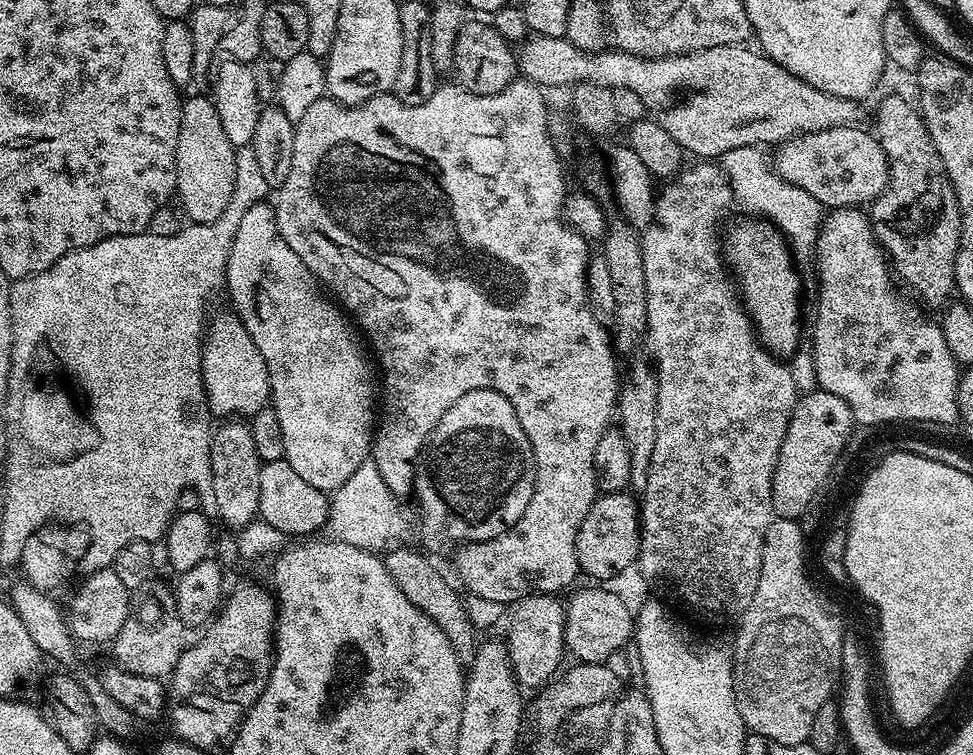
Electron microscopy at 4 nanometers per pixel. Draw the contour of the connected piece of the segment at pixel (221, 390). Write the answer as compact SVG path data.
M225 310L221 316L213 315L204 333L204 353L201 358L204 395L213 417L250 418L269 403L270 374L266 370L266 358L250 338L246 326L235 312Z

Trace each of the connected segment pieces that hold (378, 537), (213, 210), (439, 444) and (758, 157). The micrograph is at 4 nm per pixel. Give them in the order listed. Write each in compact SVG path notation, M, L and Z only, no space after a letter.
M372 459L362 462L342 486L331 493L328 501L328 520L323 531L327 539L346 542L350 546L358 546L367 552L379 553L389 546L395 545L404 536L408 524L404 521L404 512L400 509L401 501L393 495L386 482L382 482L382 474L378 474L378 466Z
M196 94L179 105L180 129L176 147L176 191L180 204L184 207L187 218L193 224L209 224L222 218L222 210L230 206L230 198L236 189L236 148L222 131L222 122L218 119L218 110L211 99L204 94Z
M493 388L470 390L462 394L462 398L442 414L442 418L438 418L420 459L416 461L414 501L420 507L420 524L428 536L480 544L502 535L514 527L518 518L522 518L530 502L530 494L534 494L535 480L536 463L530 438L526 438L526 430L522 430L522 422L518 422L514 406L510 406L508 399Z
M759 147L739 148L719 157L718 163L730 182L732 199L748 211L745 213L773 224L788 241L797 261L807 256L809 259L815 253L816 239L820 225L824 223L826 209L818 202L818 198L806 194L804 188L783 180L770 163L769 157L767 160L760 152L763 151Z

